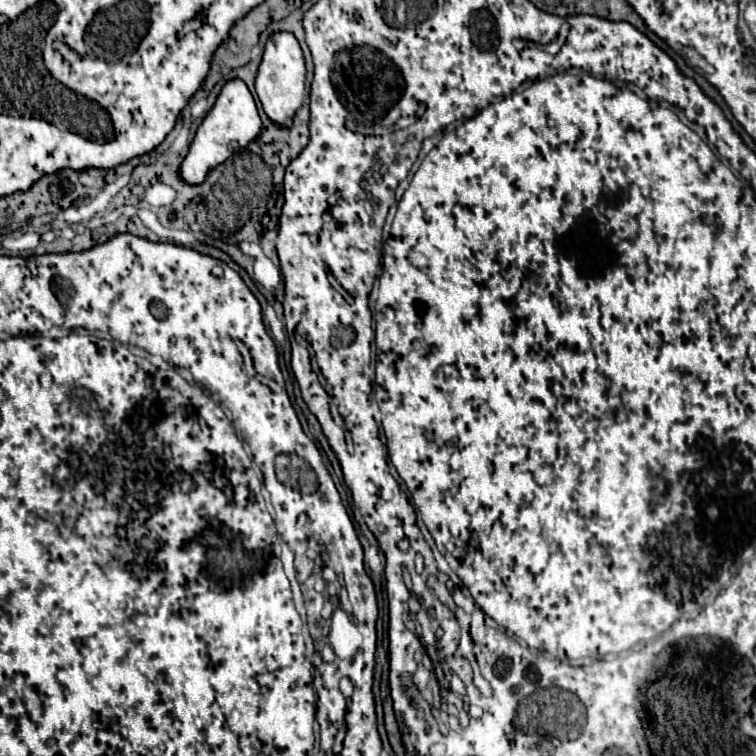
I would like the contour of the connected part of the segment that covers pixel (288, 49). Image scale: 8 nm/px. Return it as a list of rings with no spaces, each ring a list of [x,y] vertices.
[[[275,31],[265,45],[263,59],[259,65],[259,73],[255,79],[257,95],[263,103],[265,113],[281,127],[291,125],[295,111],[301,107],[305,99],[305,59],[299,47],[299,41],[289,31]]]

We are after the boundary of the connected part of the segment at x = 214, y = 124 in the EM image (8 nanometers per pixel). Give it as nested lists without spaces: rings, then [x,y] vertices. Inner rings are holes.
[[[241,79],[227,81],[223,85],[219,97],[215,99],[215,105],[211,107],[211,111],[199,125],[199,129],[193,137],[193,143],[189,147],[189,153],[181,165],[179,175],[183,177],[183,181],[187,181],[191,185],[201,183],[209,169],[223,163],[233,153],[233,145],[237,145],[237,147],[249,145],[259,135],[259,131],[261,131],[261,117],[259,117],[259,111],[257,111],[257,105],[255,105],[255,99],[253,99],[249,87]]]

